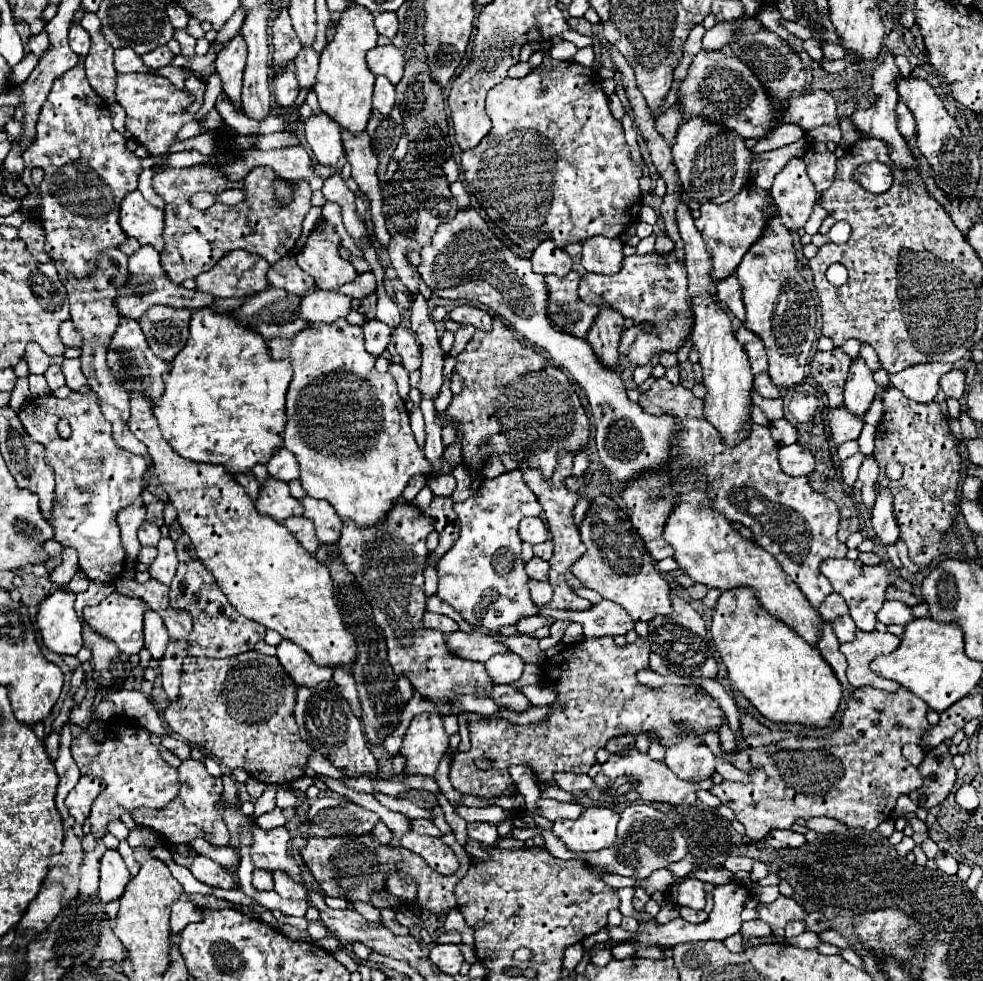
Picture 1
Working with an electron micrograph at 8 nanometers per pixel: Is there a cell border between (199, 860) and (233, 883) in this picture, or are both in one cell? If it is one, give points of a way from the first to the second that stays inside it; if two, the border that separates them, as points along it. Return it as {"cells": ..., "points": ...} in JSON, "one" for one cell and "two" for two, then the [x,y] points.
{"cells":"one","points":[[199,868]]}

